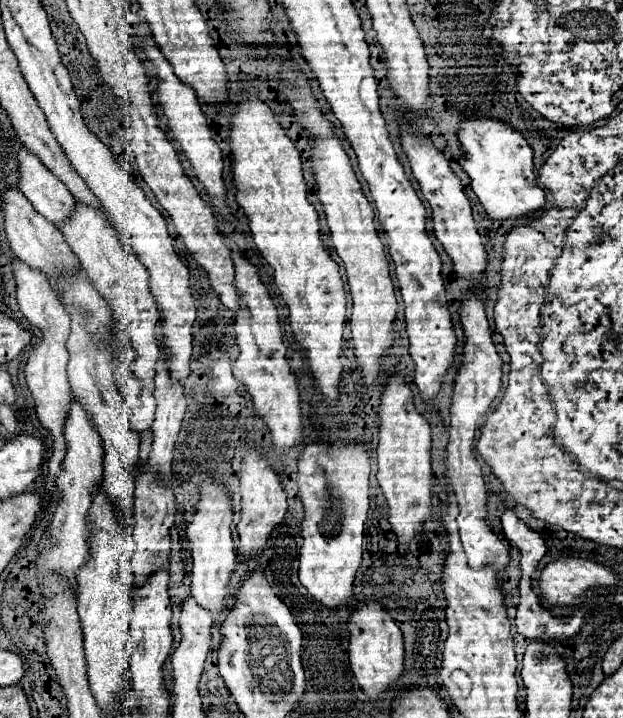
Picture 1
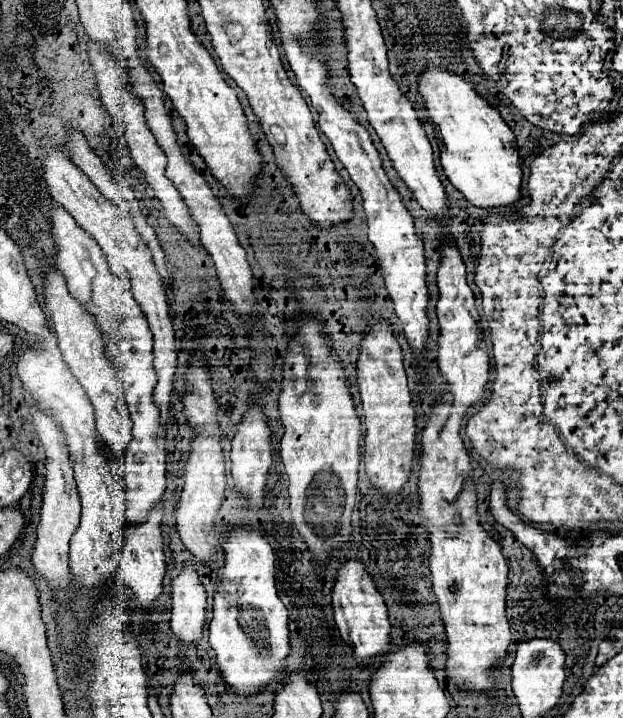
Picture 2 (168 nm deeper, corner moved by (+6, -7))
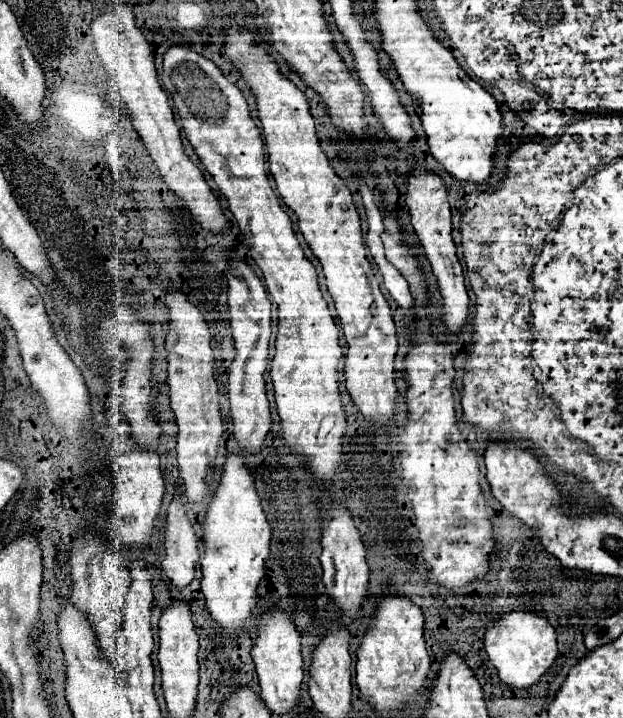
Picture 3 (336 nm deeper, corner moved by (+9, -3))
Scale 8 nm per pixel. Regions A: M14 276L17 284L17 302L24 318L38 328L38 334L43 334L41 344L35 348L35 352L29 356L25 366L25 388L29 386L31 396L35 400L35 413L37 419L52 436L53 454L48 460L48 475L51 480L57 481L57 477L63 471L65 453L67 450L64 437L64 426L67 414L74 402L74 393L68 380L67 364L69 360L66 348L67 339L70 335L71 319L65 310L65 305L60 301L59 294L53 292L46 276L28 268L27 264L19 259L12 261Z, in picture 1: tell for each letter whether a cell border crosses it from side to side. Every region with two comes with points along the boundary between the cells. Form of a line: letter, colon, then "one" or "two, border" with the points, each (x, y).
A: one

